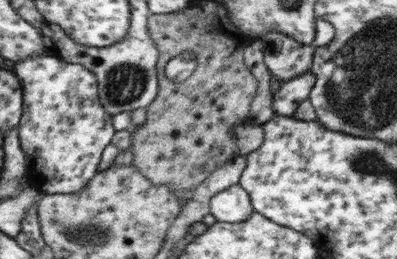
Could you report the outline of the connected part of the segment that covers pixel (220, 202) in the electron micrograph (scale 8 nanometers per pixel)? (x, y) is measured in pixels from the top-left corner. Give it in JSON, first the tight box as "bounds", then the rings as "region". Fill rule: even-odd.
{"bounds":[210,183,255,223],"region":[[[239,183],[216,193],[210,201],[210,215],[218,222],[240,223],[255,213],[248,192]]]}

